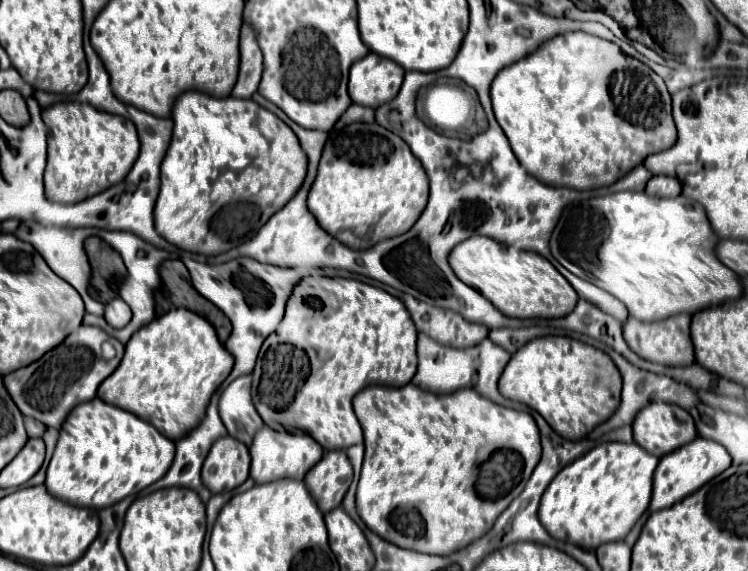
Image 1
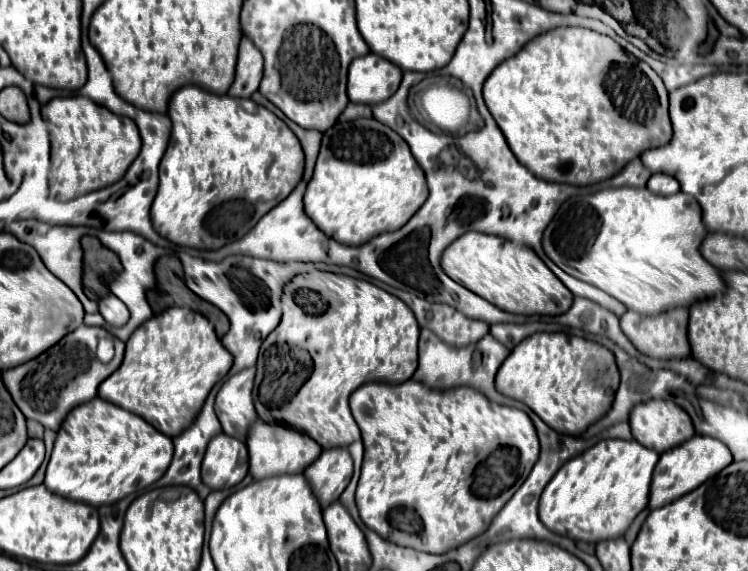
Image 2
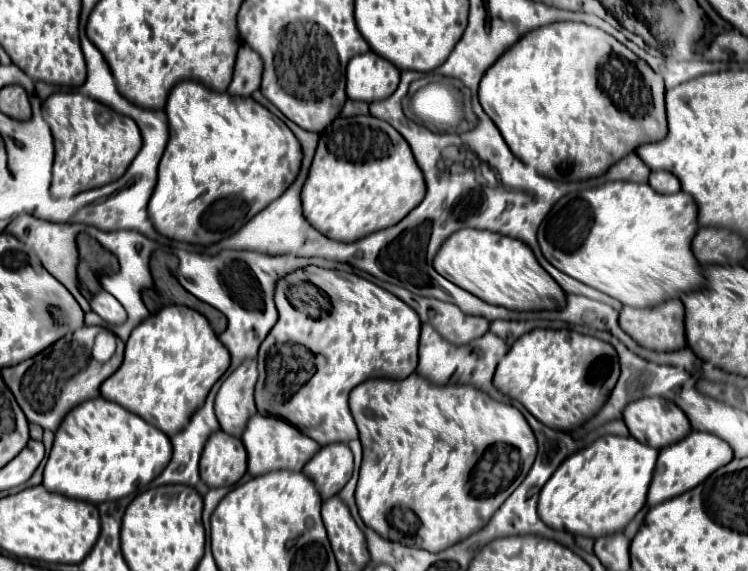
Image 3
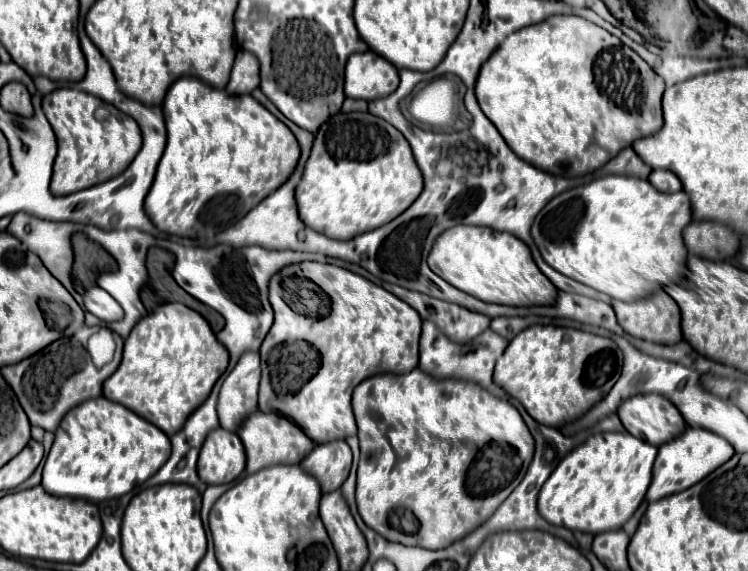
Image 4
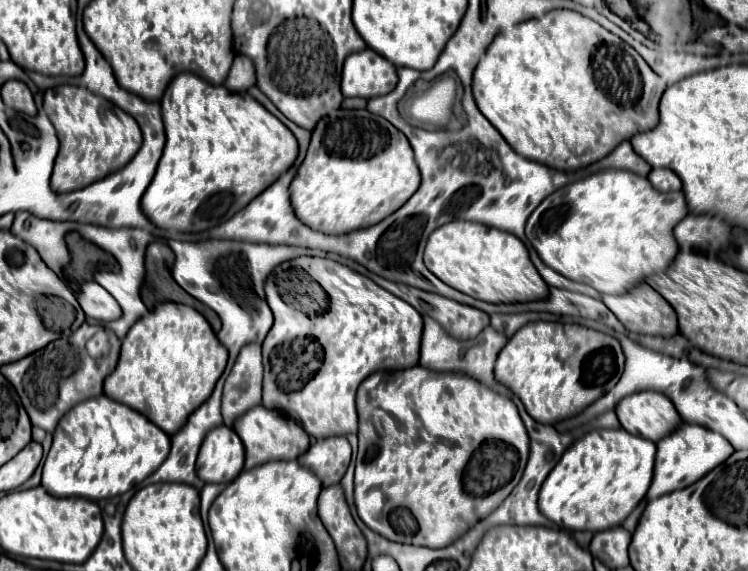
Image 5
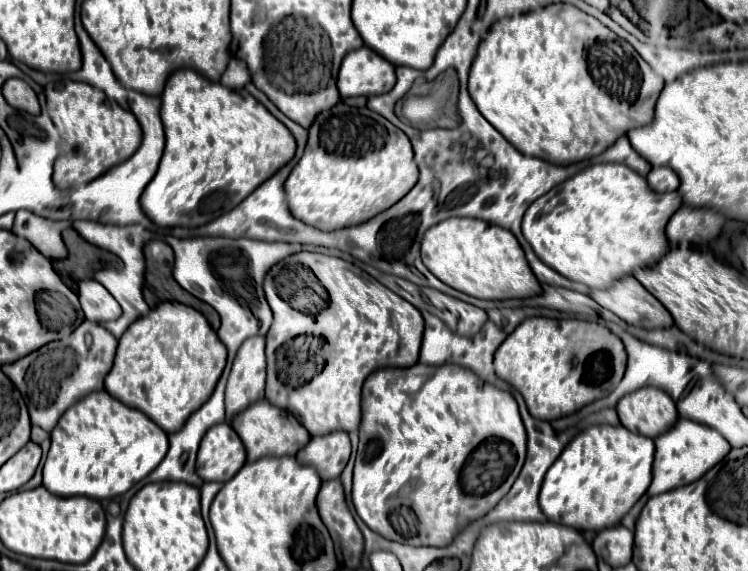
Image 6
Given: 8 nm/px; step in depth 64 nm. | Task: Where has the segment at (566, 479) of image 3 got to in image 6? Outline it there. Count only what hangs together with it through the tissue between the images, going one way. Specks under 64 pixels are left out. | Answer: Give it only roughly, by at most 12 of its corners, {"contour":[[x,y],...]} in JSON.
{"contour":[[590,426],[548,468],[540,508],[616,526],[648,490],[652,438]]}

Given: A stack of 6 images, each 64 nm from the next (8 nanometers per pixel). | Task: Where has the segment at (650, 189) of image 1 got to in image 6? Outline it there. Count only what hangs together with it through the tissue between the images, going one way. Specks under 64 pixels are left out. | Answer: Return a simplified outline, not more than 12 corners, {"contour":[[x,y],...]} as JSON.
{"contour":[[652,168],[646,176],[654,192],[672,192],[680,180],[672,168]]}

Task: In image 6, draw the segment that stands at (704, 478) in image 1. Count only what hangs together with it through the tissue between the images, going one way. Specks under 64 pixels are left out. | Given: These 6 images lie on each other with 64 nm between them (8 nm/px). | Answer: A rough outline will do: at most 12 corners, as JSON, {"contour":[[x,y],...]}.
{"contour":[[680,418],[656,438],[660,494],[702,478],[732,446],[714,428]]}

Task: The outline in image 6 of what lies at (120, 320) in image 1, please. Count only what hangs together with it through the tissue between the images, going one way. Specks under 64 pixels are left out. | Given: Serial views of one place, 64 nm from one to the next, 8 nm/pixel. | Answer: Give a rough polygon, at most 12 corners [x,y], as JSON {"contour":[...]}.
{"contour":[[82,280],[78,296],[90,322],[116,320],[122,308],[96,280]]}

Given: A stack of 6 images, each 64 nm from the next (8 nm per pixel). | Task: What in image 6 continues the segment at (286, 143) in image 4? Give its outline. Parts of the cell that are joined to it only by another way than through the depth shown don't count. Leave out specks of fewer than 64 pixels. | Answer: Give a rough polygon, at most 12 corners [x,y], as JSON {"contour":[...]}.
{"contour":[[180,68],[142,194],[202,226],[296,152],[252,94]]}

